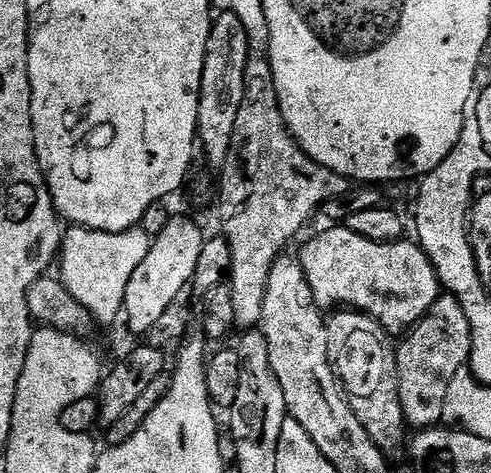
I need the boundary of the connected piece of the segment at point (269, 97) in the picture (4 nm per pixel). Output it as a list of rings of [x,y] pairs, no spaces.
[[[265,55],[250,56],[246,63],[245,94],[235,120],[231,136],[230,154],[219,170],[221,176],[221,221],[225,224],[223,236],[231,247],[231,271],[227,282],[231,299],[235,299],[235,326],[249,331],[260,326],[263,315],[263,299],[267,299],[267,279],[277,258],[286,252],[285,244],[304,227],[309,216],[316,214],[329,200],[344,198],[350,192],[351,182],[335,171],[315,163],[297,145],[289,134],[285,120],[281,118],[279,99],[275,91],[275,79]]]

